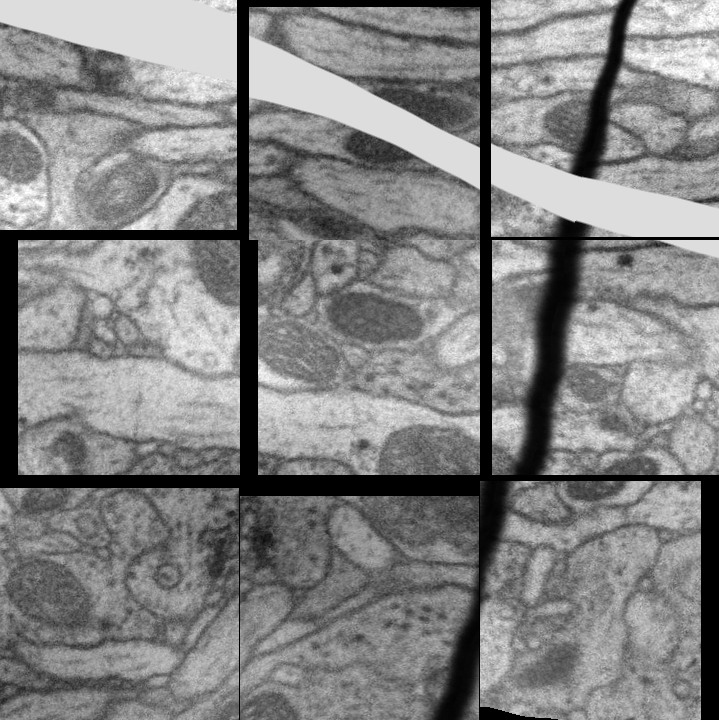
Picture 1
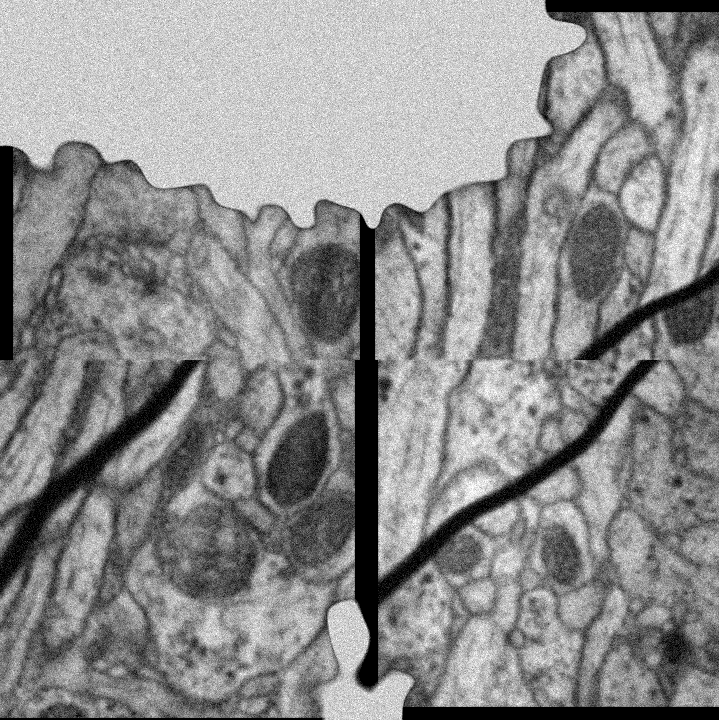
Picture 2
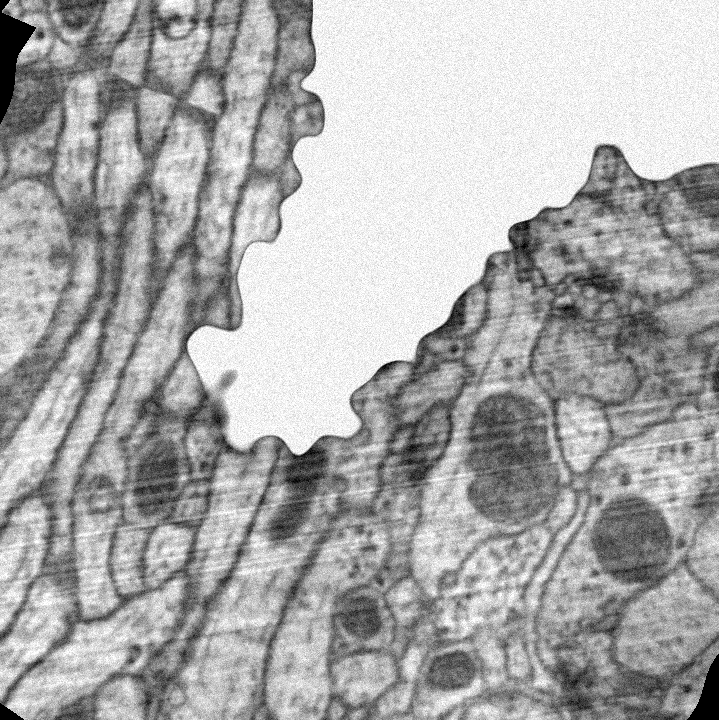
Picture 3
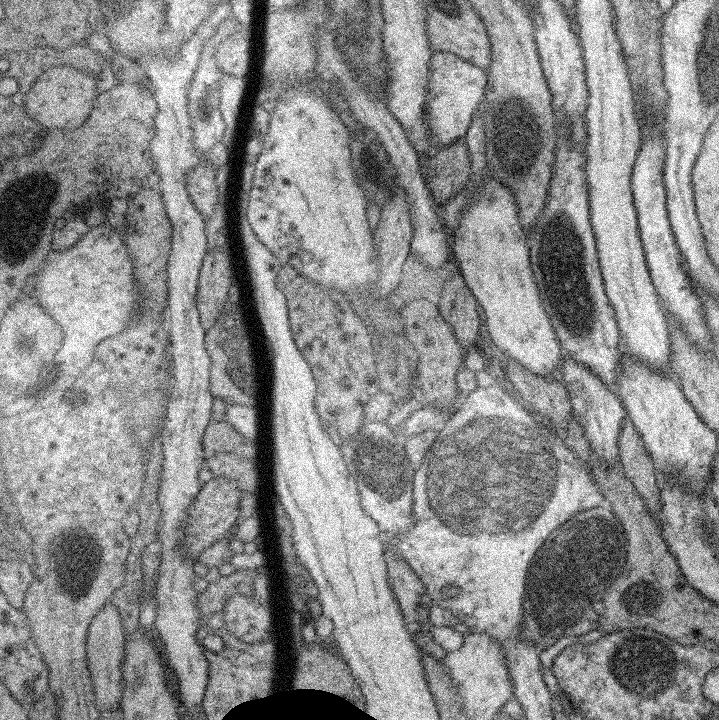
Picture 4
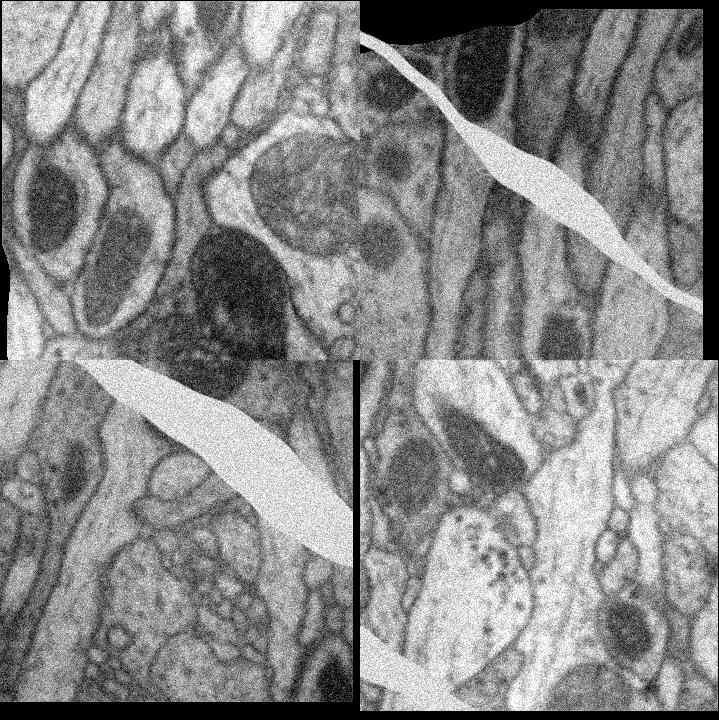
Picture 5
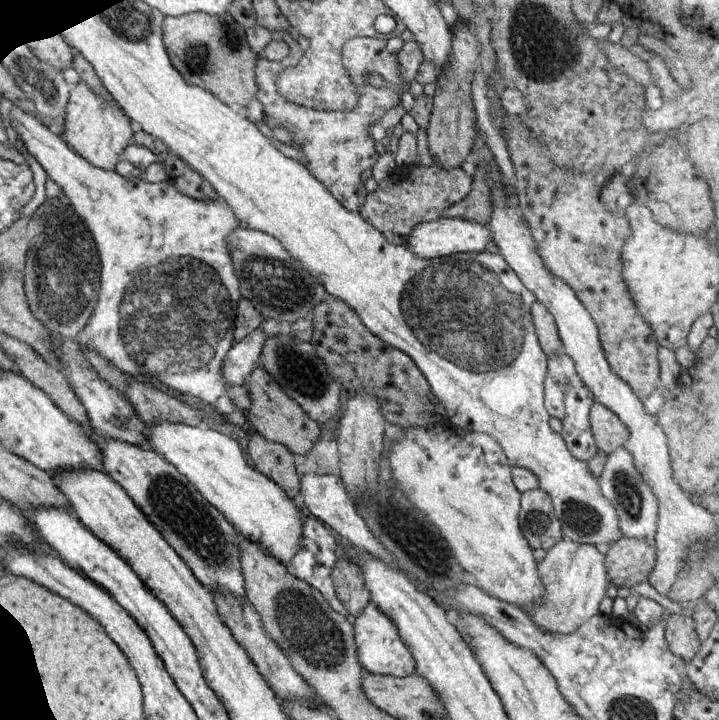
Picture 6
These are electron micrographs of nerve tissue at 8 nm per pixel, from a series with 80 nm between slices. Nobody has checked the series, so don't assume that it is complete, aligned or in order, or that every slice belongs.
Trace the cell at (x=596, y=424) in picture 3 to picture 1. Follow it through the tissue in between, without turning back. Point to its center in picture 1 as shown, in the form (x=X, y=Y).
(x=353, y=535)

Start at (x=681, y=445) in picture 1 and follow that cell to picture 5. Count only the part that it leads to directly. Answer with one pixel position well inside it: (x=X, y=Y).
(x=552, y=431)

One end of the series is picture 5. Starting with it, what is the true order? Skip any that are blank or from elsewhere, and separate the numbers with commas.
5, 4, 6, 1, 2, 3

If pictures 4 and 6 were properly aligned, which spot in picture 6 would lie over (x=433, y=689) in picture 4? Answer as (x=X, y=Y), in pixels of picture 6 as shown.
(x=121, y=108)

